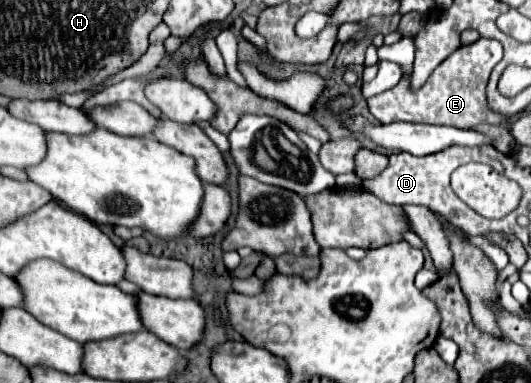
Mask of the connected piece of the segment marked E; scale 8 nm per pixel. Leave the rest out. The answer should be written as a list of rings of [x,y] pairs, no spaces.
[[[480,38],[470,46],[460,46],[448,56],[418,90],[410,90],[410,78],[402,78],[394,88],[368,100],[368,110],[382,124],[390,122],[414,122],[414,124],[442,124],[456,128],[472,128],[480,122],[500,124],[510,116],[500,116],[486,108],[486,84],[492,68],[502,60],[502,44],[498,40]]]

